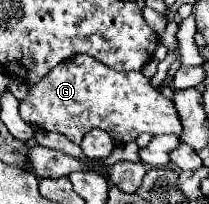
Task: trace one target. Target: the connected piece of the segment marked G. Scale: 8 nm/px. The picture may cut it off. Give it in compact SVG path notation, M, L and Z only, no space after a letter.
M74 55L56 65L48 77L36 87L28 89L26 101L20 103L20 117L34 123L42 131L58 131L72 143L80 145L90 129L106 131L114 143L136 141L138 135L178 135L182 133L182 121L174 107L174 101L166 99L150 79L138 71L114 71L90 55Z

